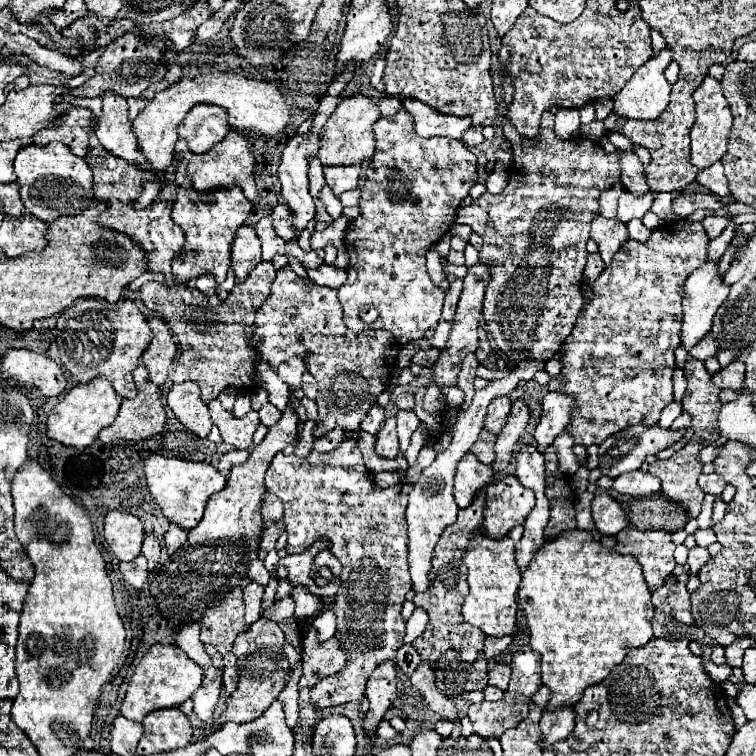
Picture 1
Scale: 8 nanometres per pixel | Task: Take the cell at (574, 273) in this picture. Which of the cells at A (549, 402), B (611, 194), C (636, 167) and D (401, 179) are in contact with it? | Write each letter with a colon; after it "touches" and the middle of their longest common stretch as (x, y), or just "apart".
A: apart
B: touches (599, 196)
C: touches (619, 165)
D: touches (455, 217)

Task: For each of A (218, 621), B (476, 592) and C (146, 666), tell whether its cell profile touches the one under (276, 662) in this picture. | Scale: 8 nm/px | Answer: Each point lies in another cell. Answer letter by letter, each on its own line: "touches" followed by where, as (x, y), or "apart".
A: touches (237, 636)
B: apart
C: apart

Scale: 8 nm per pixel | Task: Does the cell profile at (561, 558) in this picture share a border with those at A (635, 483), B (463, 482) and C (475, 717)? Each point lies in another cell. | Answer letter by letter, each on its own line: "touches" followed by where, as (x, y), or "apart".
A: apart
B: apart
C: touches (540, 661)

